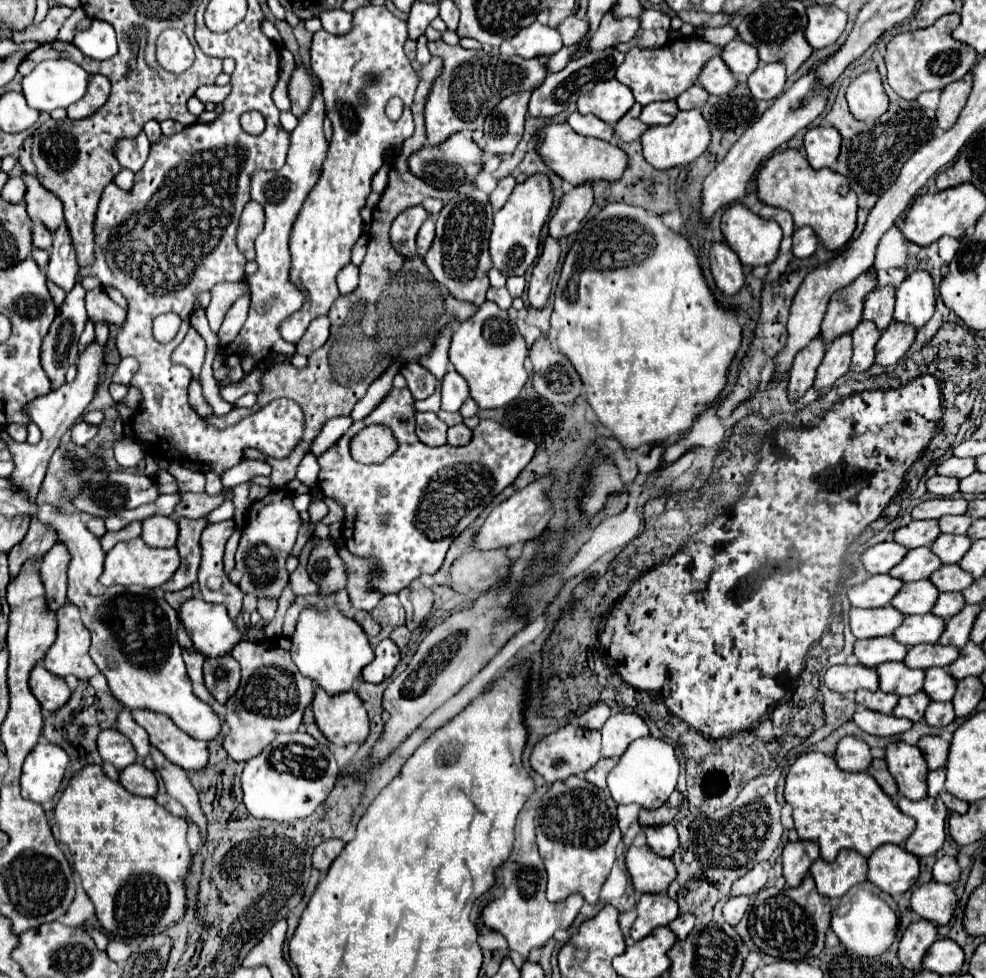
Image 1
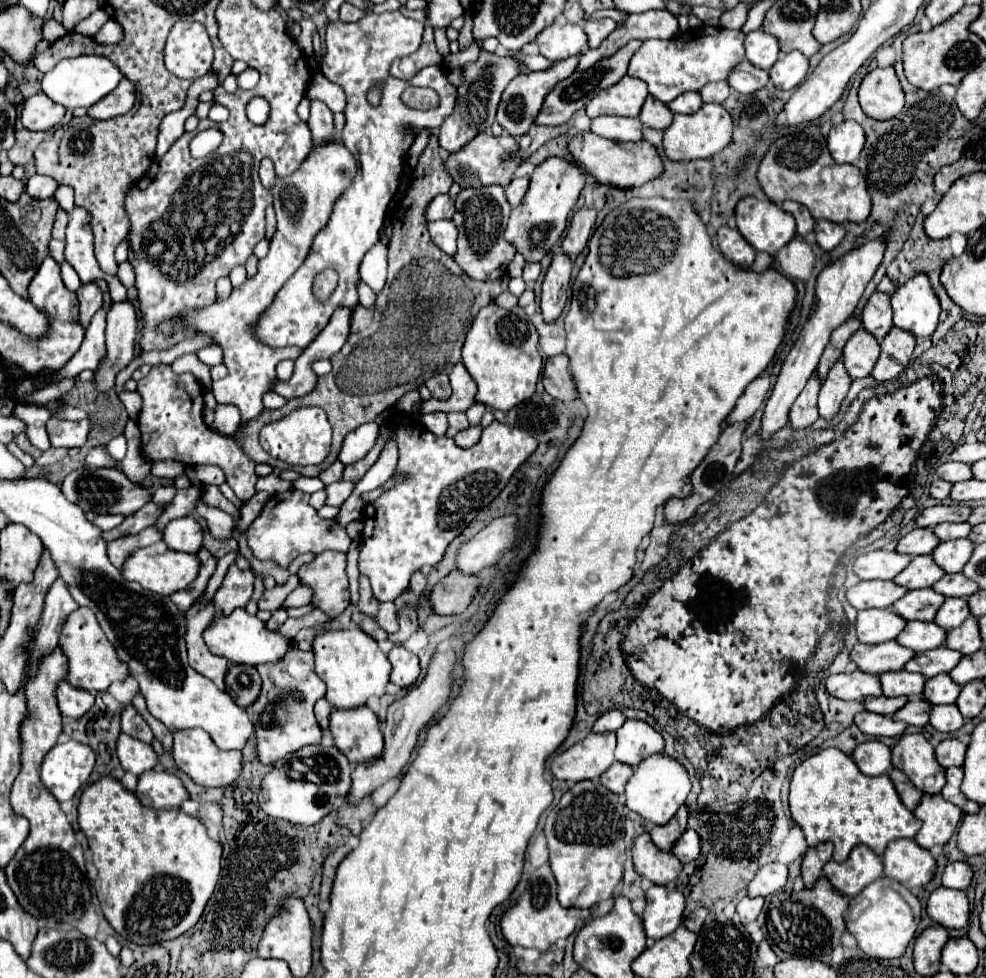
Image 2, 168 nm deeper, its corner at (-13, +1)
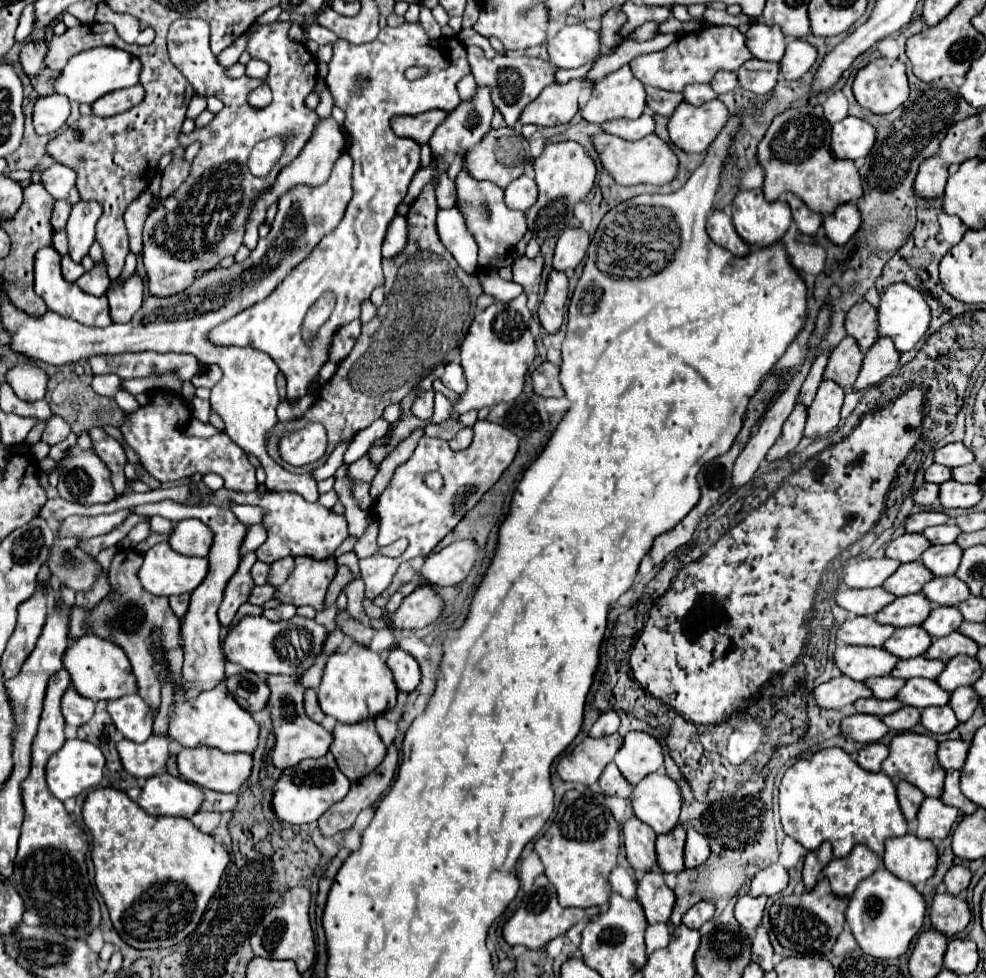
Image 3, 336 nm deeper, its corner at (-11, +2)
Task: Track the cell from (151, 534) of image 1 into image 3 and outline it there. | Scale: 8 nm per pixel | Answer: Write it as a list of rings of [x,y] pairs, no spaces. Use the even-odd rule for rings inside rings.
[[[183,519],[175,525],[169,545],[181,555],[207,557],[211,547],[211,529],[199,519]],[[187,551],[187,553],[185,553]]]

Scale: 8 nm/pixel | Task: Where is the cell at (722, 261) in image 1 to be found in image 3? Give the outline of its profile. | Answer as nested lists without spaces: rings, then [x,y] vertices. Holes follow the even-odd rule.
[[[713,211],[707,219],[707,233],[709,237],[723,249],[731,251],[735,257],[747,257],[750,246],[737,235],[731,217],[725,211]]]

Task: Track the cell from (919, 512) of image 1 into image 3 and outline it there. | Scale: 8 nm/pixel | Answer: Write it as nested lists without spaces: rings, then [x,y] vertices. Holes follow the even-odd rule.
[[[919,511],[919,513],[913,513],[909,519],[907,519],[907,525],[905,525],[905,531],[907,533],[921,533],[923,529],[927,527],[933,527],[933,525],[943,525],[947,523],[949,517],[945,513],[937,513],[937,511]]]

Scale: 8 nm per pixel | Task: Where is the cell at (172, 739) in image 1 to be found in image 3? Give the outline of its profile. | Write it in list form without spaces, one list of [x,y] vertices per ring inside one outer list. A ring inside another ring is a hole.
[[[193,747],[193,749],[181,749],[177,755],[177,767],[179,773],[199,785],[199,787],[207,787],[219,793],[235,793],[239,791],[239,787],[249,779],[251,775],[251,755],[247,753],[223,753],[219,749],[211,749],[211,747]]]

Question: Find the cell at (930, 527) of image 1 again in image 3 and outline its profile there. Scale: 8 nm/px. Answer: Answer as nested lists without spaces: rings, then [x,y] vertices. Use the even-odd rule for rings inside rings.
[[[905,533],[905,535],[893,539],[893,541],[887,545],[885,557],[897,559],[897,561],[901,561],[901,563],[909,563],[909,561],[915,561],[915,559],[921,559],[923,551],[925,551],[929,545],[931,545],[931,543],[929,543],[927,537],[923,537],[921,533]]]

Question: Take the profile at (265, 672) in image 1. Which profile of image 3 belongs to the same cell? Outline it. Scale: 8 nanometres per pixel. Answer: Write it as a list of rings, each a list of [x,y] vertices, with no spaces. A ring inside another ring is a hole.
[[[269,675],[267,677],[267,685],[271,689],[267,709],[269,709],[269,715],[271,715],[271,731],[275,735],[271,761],[279,769],[297,765],[301,759],[307,759],[307,757],[325,755],[329,751],[331,741],[333,741],[329,731],[325,731],[321,725],[317,725],[315,721],[311,721],[307,717],[305,705],[303,705],[303,695],[305,695],[307,689],[299,681],[301,679],[297,675],[295,677],[283,677],[283,675]]]

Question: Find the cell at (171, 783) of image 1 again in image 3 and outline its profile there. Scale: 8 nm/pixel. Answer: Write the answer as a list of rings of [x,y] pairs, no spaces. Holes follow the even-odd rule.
[[[119,549],[115,553],[111,567],[109,567],[109,581],[111,581],[111,585],[115,585],[115,589],[119,589],[119,597],[115,597],[115,601],[101,601],[91,611],[73,607],[71,623],[69,623],[69,637],[79,637],[83,633],[85,621],[91,625],[91,629],[99,637],[103,637],[103,639],[113,637],[131,661],[133,673],[137,677],[137,695],[153,711],[159,711],[161,685],[159,685],[159,679],[155,677],[155,661],[151,661],[151,649],[147,649],[147,629],[151,629],[151,625],[159,625],[163,629],[163,647],[169,651],[171,647],[175,647],[179,643],[179,619],[175,617],[175,613],[171,613],[167,597],[155,597],[141,587],[141,583],[137,579],[139,565],[141,565],[141,553],[137,553],[133,549]]]

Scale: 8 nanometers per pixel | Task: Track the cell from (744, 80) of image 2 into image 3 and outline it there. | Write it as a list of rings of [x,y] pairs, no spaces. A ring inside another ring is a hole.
[[[749,59],[737,71],[739,85],[751,93],[769,93],[779,79],[779,65],[765,63],[759,59]]]

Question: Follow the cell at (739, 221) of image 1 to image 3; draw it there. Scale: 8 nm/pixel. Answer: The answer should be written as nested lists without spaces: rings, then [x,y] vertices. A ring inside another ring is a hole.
[[[761,189],[739,191],[733,199],[733,225],[745,243],[769,247],[787,233],[791,209],[785,201],[765,201]]]

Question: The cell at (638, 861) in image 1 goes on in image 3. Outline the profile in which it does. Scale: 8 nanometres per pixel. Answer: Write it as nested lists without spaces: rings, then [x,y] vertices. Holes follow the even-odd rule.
[[[631,817],[623,825],[625,835],[625,853],[627,861],[635,871],[653,871],[657,869],[657,855],[655,855],[655,831],[649,829],[637,817]]]

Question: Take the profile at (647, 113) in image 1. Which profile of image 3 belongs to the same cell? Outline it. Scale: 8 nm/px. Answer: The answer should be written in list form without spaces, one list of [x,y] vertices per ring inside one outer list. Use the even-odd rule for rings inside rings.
[[[687,85],[683,89],[683,101],[689,103],[689,105],[699,107],[705,101],[711,101],[711,99],[715,99],[715,93],[709,85]]]

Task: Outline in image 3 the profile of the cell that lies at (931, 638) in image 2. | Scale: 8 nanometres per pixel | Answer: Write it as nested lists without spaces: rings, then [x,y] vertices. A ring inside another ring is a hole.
[[[915,625],[915,627],[895,629],[895,633],[887,639],[887,643],[883,647],[889,653],[897,655],[899,659],[909,659],[909,657],[923,655],[929,649],[931,641],[933,639],[929,637],[929,633],[925,633],[921,625]]]

